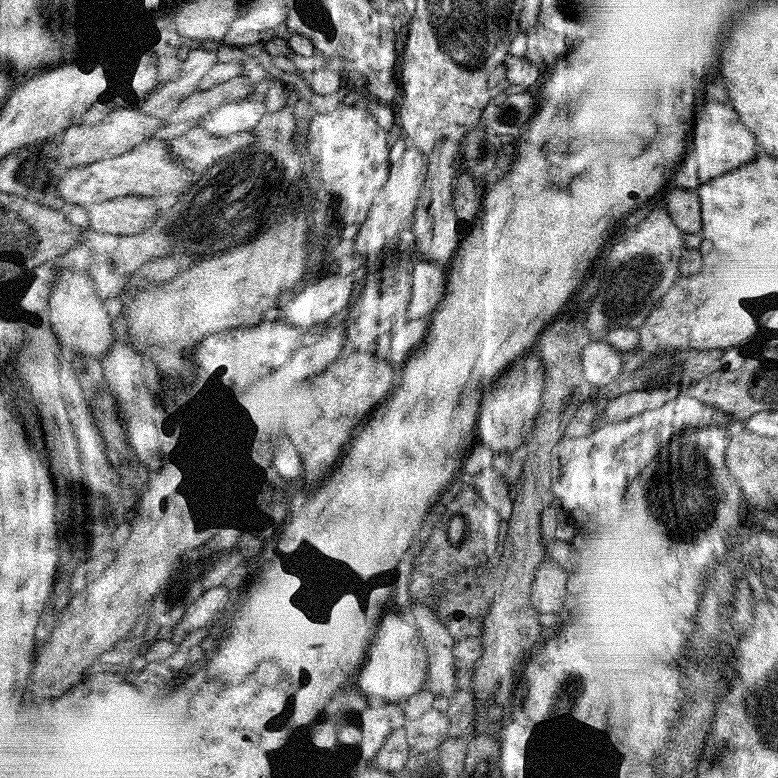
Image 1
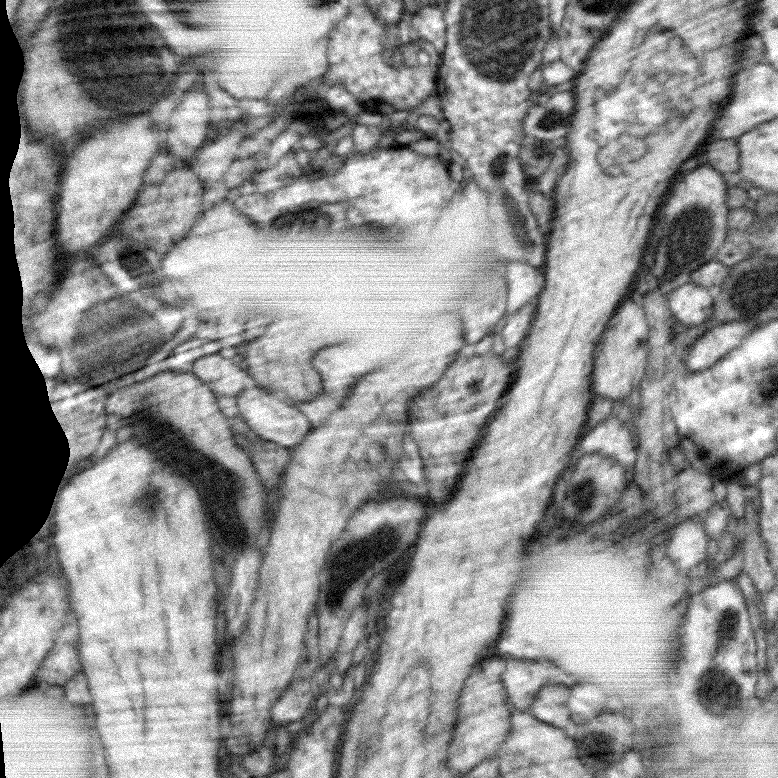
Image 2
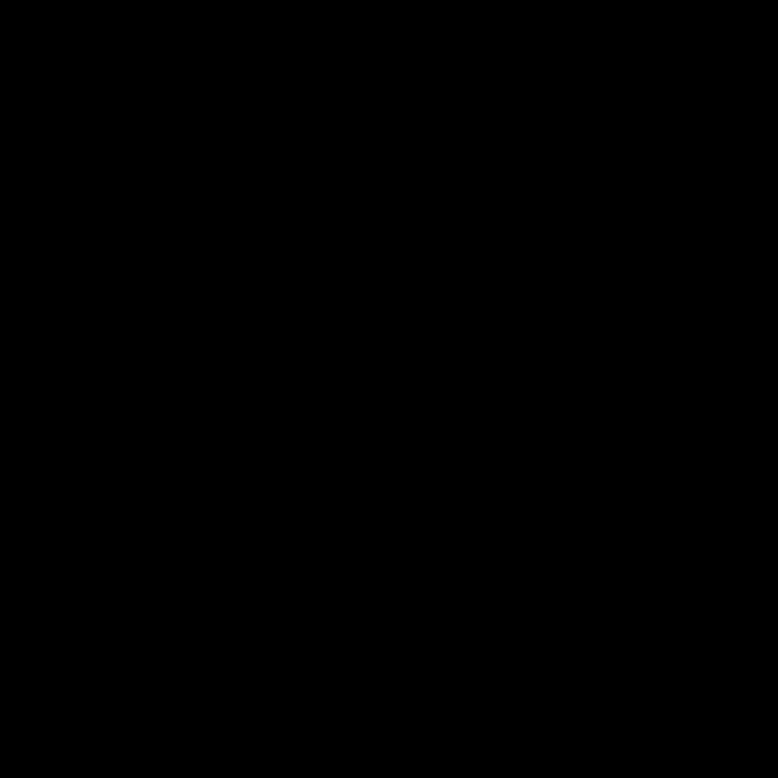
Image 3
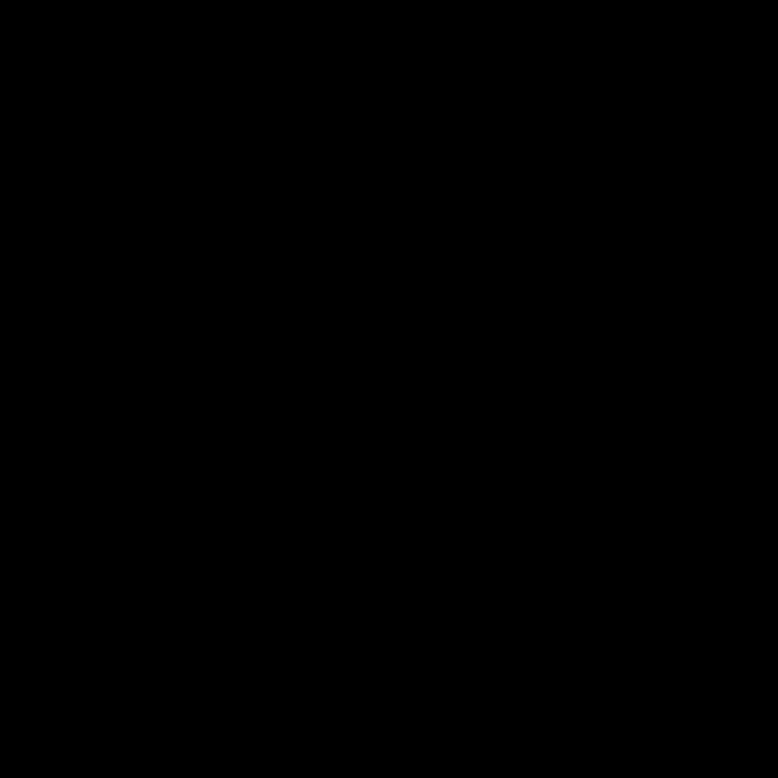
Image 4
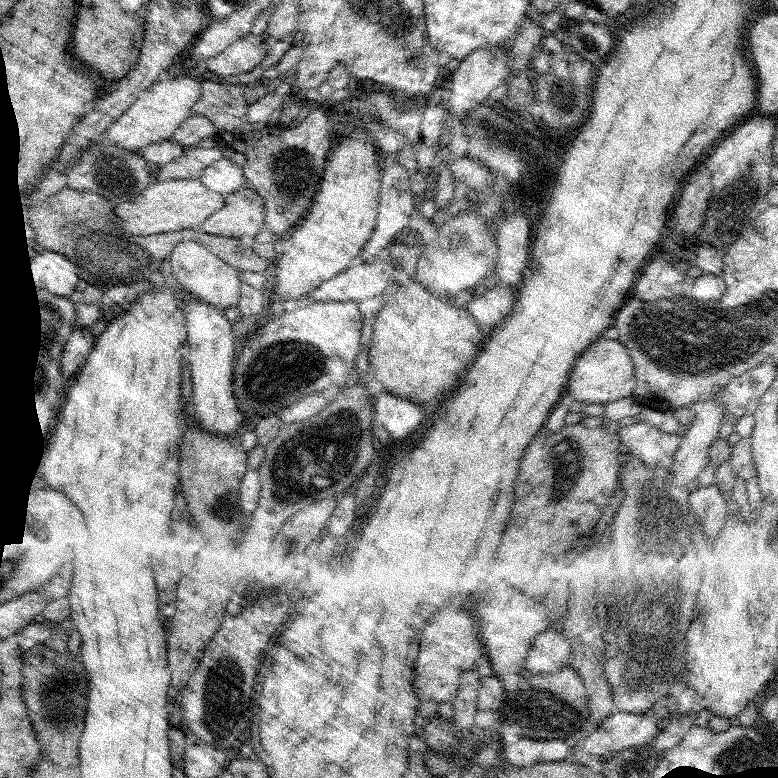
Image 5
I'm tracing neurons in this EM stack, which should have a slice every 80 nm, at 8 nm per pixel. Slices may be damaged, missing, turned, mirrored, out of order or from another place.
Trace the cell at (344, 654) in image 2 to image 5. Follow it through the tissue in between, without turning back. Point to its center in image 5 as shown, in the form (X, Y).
(341, 517)

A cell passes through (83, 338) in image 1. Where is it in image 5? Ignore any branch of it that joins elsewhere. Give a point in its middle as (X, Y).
(198, 268)

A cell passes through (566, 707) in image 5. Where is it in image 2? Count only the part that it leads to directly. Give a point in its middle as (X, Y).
(598, 743)

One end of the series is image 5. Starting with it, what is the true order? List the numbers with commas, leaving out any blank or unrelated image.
5, 1, 2

